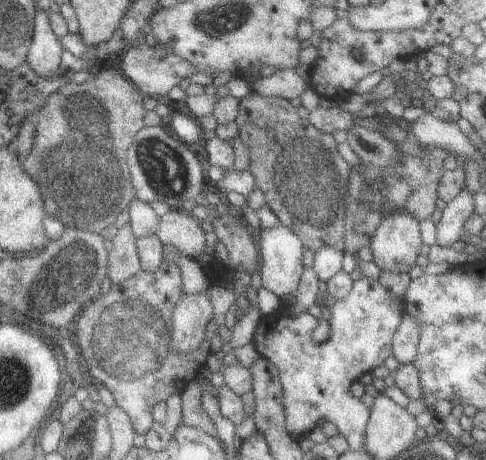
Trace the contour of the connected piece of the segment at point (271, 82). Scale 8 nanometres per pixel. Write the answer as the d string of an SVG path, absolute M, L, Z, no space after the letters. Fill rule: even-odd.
M279 69L268 77L257 76L250 83L250 91L262 97L289 100L300 96L309 86L309 82L302 80L294 69Z

